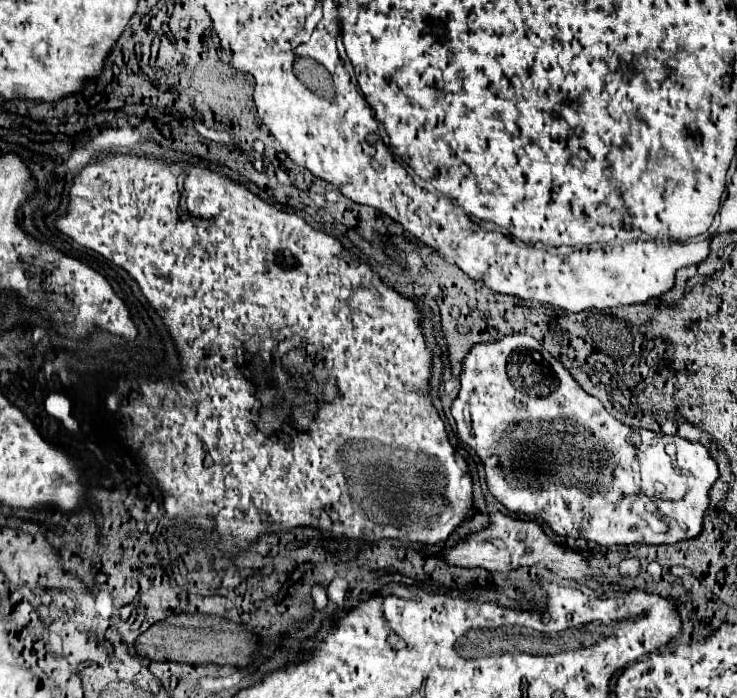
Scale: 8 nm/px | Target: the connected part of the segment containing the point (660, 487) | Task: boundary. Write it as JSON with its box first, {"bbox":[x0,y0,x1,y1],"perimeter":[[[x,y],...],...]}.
{"bbox":[451,335,719,547],"perimeter":[[[509,335],[495,343],[479,343],[467,353],[463,359],[463,375],[461,375],[461,391],[459,397],[451,405],[453,419],[457,423],[457,431],[463,443],[473,447],[477,455],[481,457],[485,465],[485,477],[489,491],[497,497],[499,503],[503,503],[511,513],[519,513],[531,519],[543,519],[549,523],[549,527],[561,535],[561,537],[573,537],[573,539],[587,539],[595,541],[599,545],[611,547],[611,545],[633,545],[633,543],[647,543],[647,545],[661,545],[661,543],[677,543],[683,539],[695,539],[703,531],[703,515],[709,507],[709,489],[719,477],[717,463],[709,455],[709,451],[701,443],[691,443],[679,435],[665,435],[665,433],[653,433],[647,429],[635,429],[629,425],[623,425],[613,415],[605,411],[605,407],[585,393],[581,385],[571,377],[571,373],[555,359],[549,351],[541,347],[537,339],[531,335]]]}

